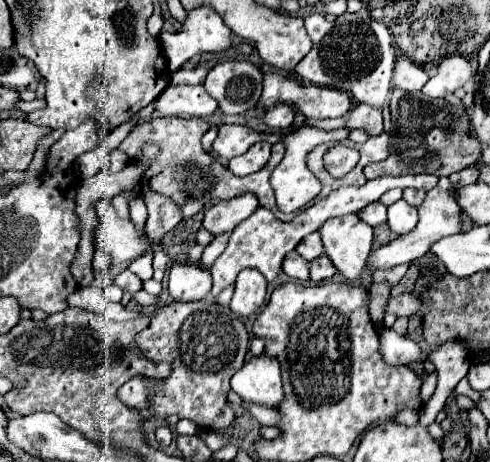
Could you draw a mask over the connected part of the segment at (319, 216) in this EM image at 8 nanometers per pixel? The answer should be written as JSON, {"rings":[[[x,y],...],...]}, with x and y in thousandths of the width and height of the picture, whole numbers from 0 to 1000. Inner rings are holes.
{"rings":[[[822,379],[822,383],[778,383],[778,387],[761,387],[761,392],[749,392],[741,405],[696,405],[696,409],[684,409],[671,426],[647,435],[643,444],[635,444],[631,452],[614,457],[610,465],[602,465],[598,478],[582,483],[582,478],[569,478],[549,452],[541,448],[529,448],[512,470],[504,470],[500,478],[492,478],[476,504],[471,504],[471,517],[467,517],[467,530],[463,539],[455,543],[455,552],[431,574],[431,600],[435,600],[435,626],[431,634],[422,639],[422,652],[439,647],[439,639],[447,639],[455,626],[463,626],[467,617],[480,613],[484,595],[492,582],[504,582],[504,578],[516,578],[524,587],[533,587],[533,595],[545,604],[545,613],[553,613],[569,591],[573,591],[573,569],[578,569],[578,556],[586,548],[594,548],[618,513],[627,513],[631,504],[647,500],[667,474],[680,474],[680,470],[700,470],[700,465],[712,465],[712,461],[733,461],[737,452],[745,452],[753,439],[761,435],[773,435],[773,426],[790,413],[790,409],[802,409],[802,405],[847,405],[847,409],[863,409],[863,413],[880,413],[888,400],[892,400],[896,383],[888,379]]]}

